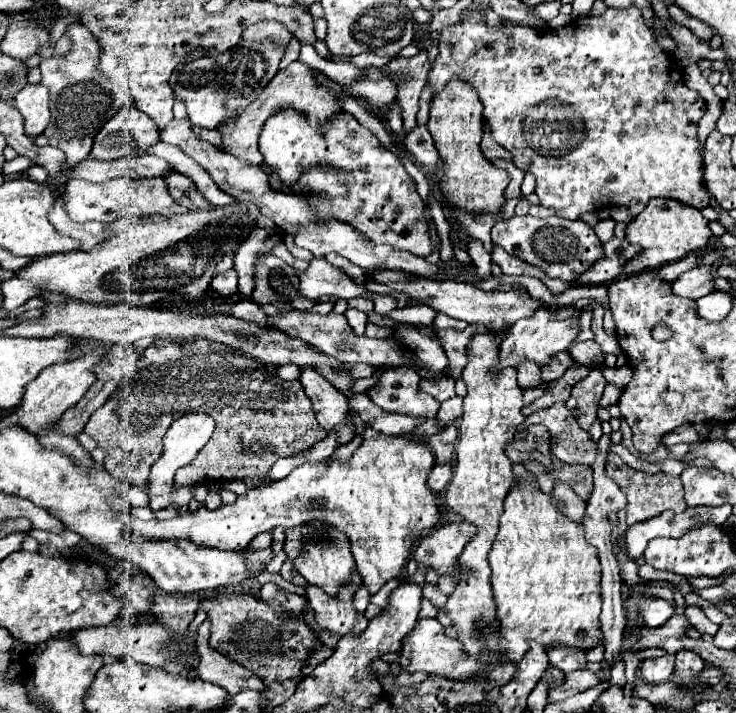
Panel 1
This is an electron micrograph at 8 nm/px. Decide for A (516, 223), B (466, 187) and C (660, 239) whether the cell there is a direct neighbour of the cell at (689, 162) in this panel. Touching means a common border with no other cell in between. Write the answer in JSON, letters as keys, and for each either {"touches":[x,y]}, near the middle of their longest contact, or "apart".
{"A":{"touches":[566,218]},"B":{"touches":[468,85]},"C":{"touches":[669,198]}}

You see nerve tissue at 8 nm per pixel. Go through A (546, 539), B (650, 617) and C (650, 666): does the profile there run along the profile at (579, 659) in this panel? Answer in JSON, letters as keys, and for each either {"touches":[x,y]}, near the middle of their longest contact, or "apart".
{"A":{"touches":[568,647]},"B":"apart","C":"apart"}

